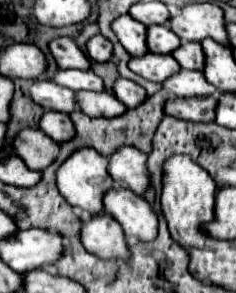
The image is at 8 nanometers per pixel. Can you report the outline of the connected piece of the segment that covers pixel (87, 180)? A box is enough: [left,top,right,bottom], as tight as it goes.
[56,148,112,214]

